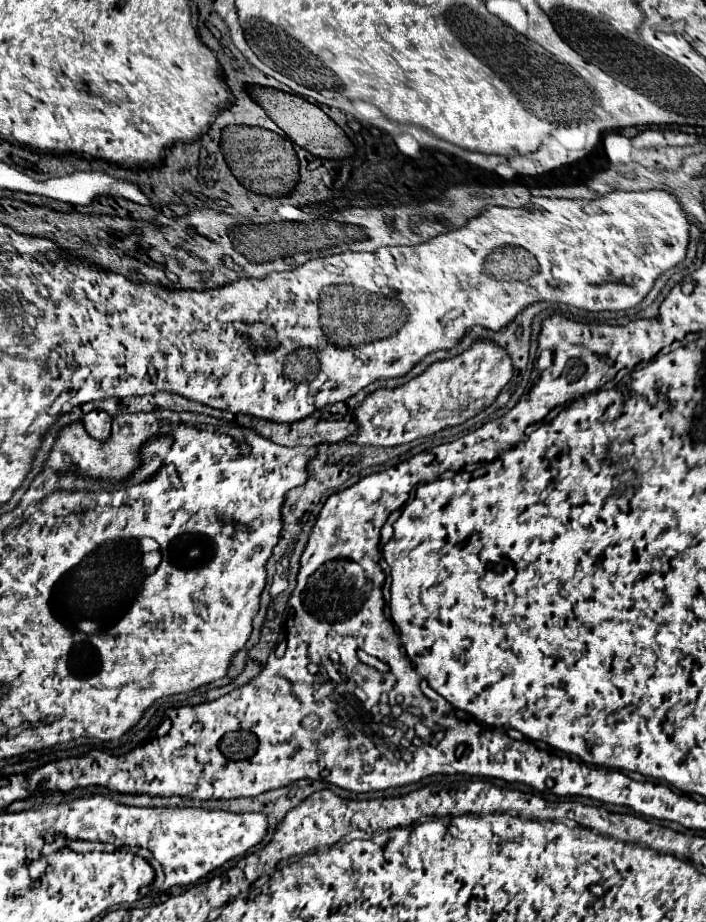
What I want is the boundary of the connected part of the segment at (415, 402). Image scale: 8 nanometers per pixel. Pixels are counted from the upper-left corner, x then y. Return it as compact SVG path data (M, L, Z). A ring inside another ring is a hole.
M490 341L474 343L458 357L430 365L420 377L402 387L378 389L368 395L366 401L356 409L354 419L358 423L358 433L352 435L348 443L396 447L418 437L428 437L442 429L460 425L494 403L510 377L512 363L504 349Z

